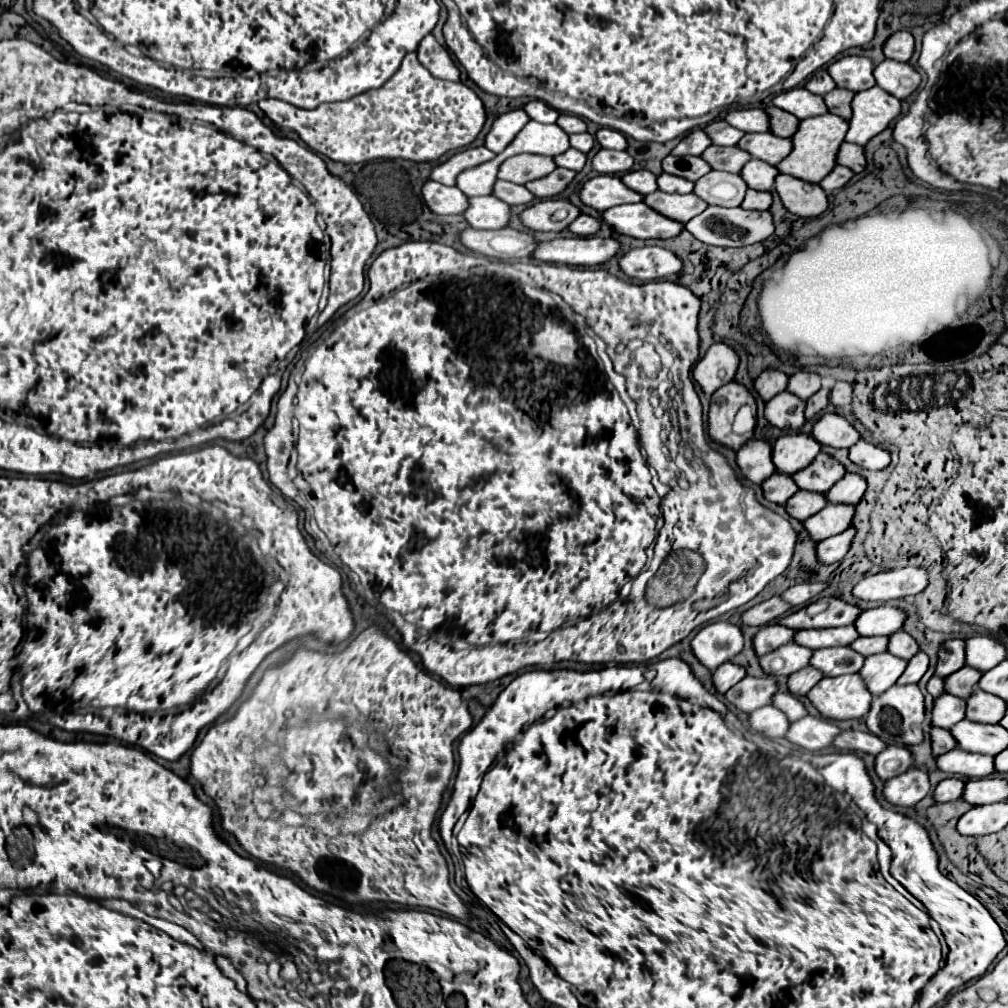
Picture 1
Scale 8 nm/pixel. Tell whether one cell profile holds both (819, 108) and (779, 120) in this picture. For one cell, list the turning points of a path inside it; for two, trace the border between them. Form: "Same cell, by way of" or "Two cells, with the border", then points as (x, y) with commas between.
Two cells, with the border (774, 106), (793, 114), (801, 121)

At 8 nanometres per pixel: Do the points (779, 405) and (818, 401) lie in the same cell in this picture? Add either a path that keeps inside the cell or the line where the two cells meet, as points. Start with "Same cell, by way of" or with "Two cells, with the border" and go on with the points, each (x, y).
Two cells, with the border (807, 401), (805, 417), (808, 420)

